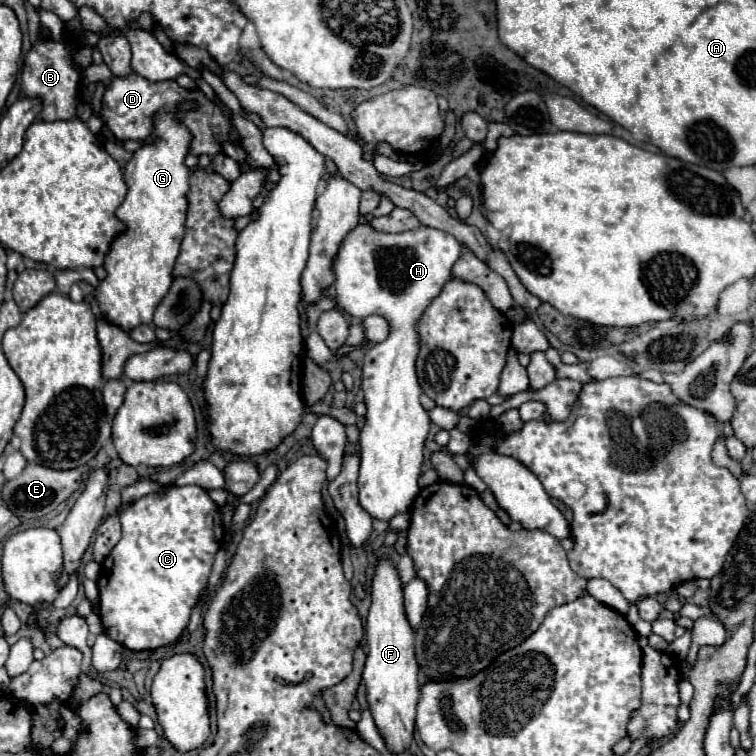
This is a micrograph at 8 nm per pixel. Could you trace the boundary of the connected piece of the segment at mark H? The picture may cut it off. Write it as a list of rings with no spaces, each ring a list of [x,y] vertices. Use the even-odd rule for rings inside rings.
[[[357,225],[345,239],[337,253],[333,271],[335,283],[325,295],[333,297],[337,305],[353,317],[367,317],[367,315],[383,315],[389,325],[391,333],[383,343],[375,343],[367,349],[363,359],[363,377],[361,387],[365,391],[367,403],[367,423],[359,435],[359,455],[361,455],[361,469],[359,469],[359,503],[361,507],[373,517],[381,521],[391,521],[397,513],[409,511],[419,485],[419,473],[423,463],[423,443],[429,433],[429,415],[419,403],[421,387],[415,375],[415,359],[419,353],[417,345],[417,321],[429,301],[441,293],[443,285],[451,279],[451,267],[459,259],[459,241],[439,229],[433,227],[419,227],[405,233],[377,233],[371,225]]]

